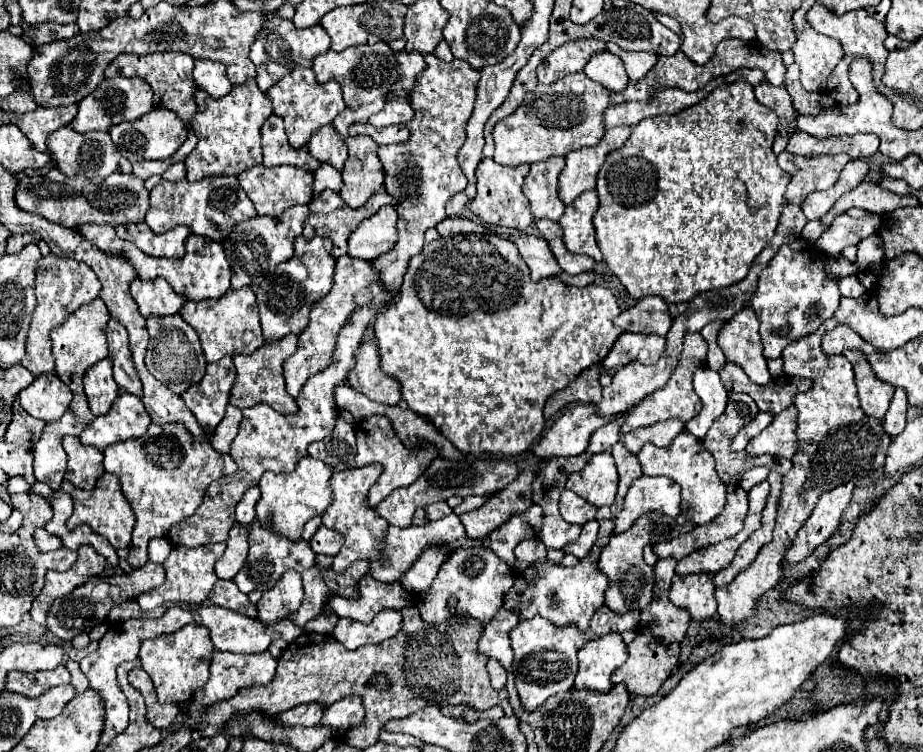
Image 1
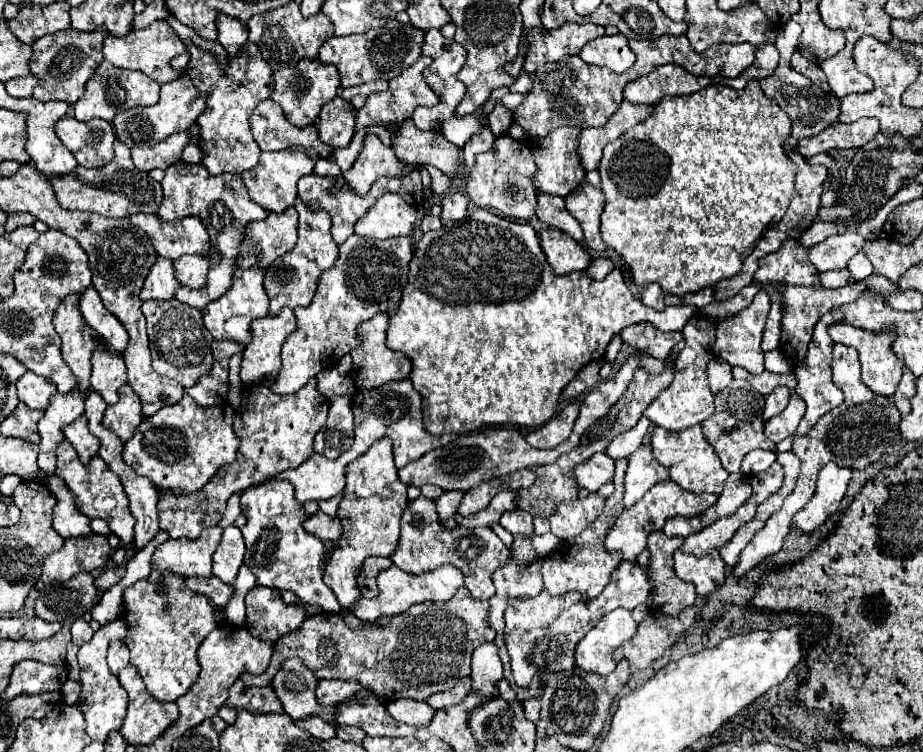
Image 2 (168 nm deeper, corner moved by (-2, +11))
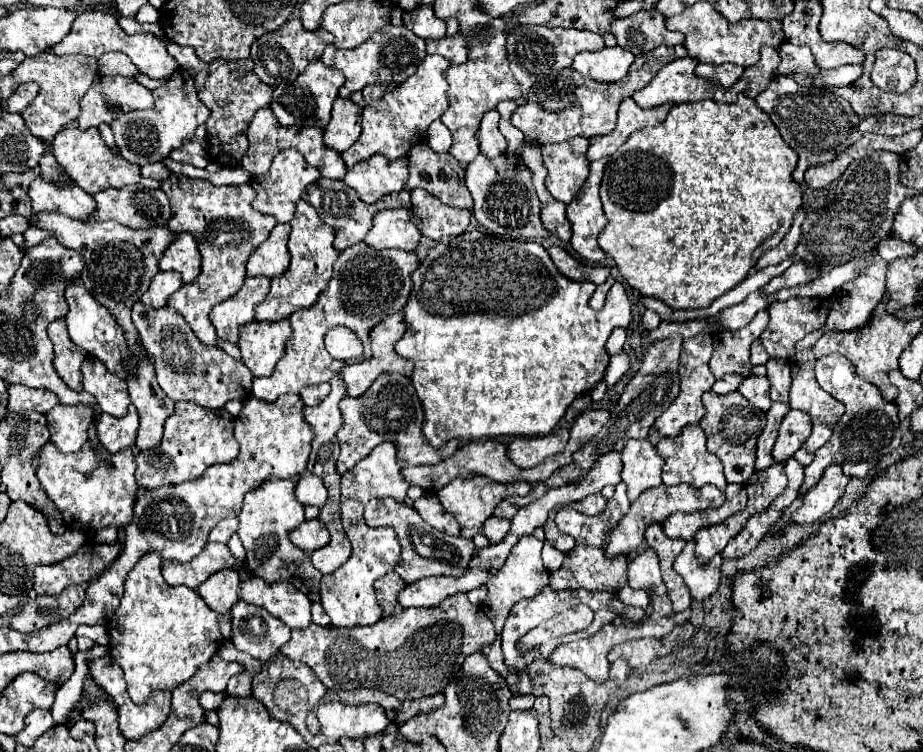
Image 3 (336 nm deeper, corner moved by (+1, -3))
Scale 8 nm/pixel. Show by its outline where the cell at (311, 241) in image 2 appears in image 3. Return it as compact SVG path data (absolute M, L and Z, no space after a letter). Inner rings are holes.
M299 200L295 218L291 220L291 236L289 236L291 264L283 276L271 280L269 294L265 296L261 304L255 306L257 322L279 322L289 318L295 310L315 304L315 300L319 298L319 292L331 280L333 262L339 256L339 252L335 252L333 248L333 240L335 240L335 230L319 218L315 208L311 208L311 204L307 204L305 200Z

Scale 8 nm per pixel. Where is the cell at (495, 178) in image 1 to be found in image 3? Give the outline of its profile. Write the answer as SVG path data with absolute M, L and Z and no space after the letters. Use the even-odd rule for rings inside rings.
M479 154L465 170L465 186L475 200L473 216L487 232L511 240L543 240L551 236L539 218L541 202L531 182L531 170L519 160L519 156L501 154L497 158L489 158Z

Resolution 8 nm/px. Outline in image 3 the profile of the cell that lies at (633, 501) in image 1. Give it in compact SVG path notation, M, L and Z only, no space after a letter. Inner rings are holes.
M647 438L629 440L621 450L621 462L623 462L623 482L627 484L627 494L631 502L643 490L661 484L663 458Z

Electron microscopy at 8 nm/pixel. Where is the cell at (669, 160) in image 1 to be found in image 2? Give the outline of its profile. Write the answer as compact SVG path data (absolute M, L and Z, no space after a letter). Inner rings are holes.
M748 82L744 90L734 90L730 86L722 86L722 84L712 84L700 92L694 92L690 96L666 96L662 98L656 106L654 112L640 124L636 124L634 128L630 128L628 132L624 132L618 140L610 142L610 146L604 148L604 156L600 162L600 176L602 176L602 192L606 196L606 206L602 212L602 240L606 242L606 246L614 248L624 262L630 266L632 278L638 286L644 284L660 284L664 292L674 294L674 296L684 296L688 292L698 292L702 288L714 286L720 280L732 278L738 274L738 270L742 268L742 262L746 256L750 256L750 252L754 250L756 242L760 240L762 232L770 226L774 226L786 212L792 196L794 196L794 176L796 176L796 166L790 162L790 158L784 152L784 140L790 134L790 118L784 114L784 110L780 110L776 106L774 100L766 98L766 94L762 94L760 84Z

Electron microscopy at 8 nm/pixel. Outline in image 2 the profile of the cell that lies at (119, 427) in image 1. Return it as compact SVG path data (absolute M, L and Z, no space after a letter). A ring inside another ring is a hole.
M130 386L122 388L118 394L120 394L120 400L106 408L102 426L110 428L122 442L126 442L132 438L136 426L144 420L142 402L138 402L138 396Z

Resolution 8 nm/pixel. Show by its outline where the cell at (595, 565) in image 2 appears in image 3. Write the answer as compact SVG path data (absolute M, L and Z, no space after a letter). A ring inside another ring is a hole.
M623 482L617 484L615 496L607 500L607 506L601 514L597 516L585 516L573 510L571 506L563 506L557 512L557 526L571 534L577 544L571 552L565 554L565 562L561 564L559 570L551 572L551 582L549 586L553 590L575 590L575 588L585 588L585 590L607 590L607 592L619 592L627 584L627 558L625 556L615 556L607 558L605 548L607 548L607 536L609 532L617 526L617 522L623 518L623 514L629 510L629 498L627 498L627 486Z

